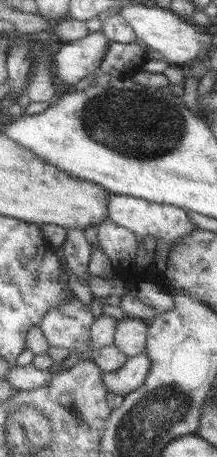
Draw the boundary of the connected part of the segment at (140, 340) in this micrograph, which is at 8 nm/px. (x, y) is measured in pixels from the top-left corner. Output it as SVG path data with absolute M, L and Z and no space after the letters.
M138 317L123 318L116 327L114 344L126 356L138 356L147 347L147 327L149 321Z

